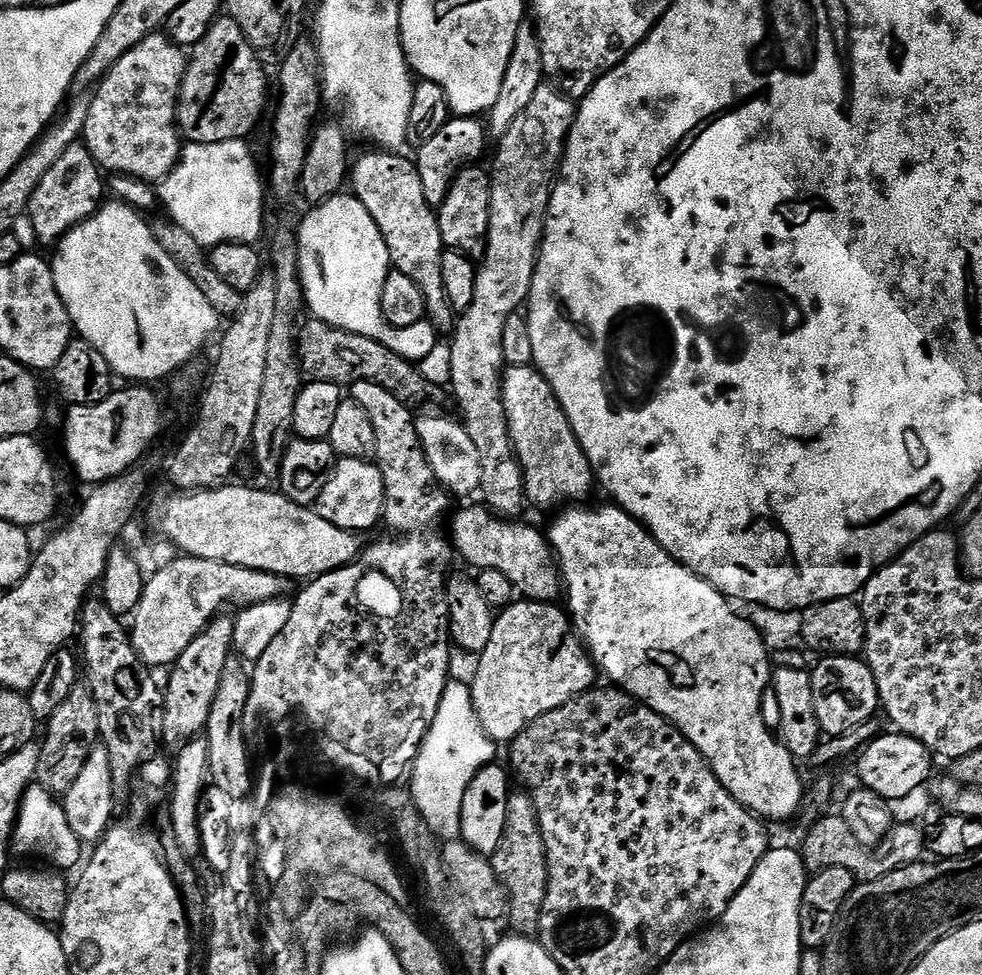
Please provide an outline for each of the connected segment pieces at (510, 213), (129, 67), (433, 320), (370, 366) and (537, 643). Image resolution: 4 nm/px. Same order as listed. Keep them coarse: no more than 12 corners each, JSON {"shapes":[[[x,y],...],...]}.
{"shapes":[[[545,82],[499,137],[474,302],[448,352],[489,512],[524,475],[500,386],[576,117]],[[138,42],[92,96],[82,142],[105,173],[180,163],[185,49]],[[368,150],[350,188],[392,268],[414,278],[433,329],[451,329],[437,209],[415,159]],[[315,318],[299,329],[301,373],[374,382],[409,406],[436,400],[413,361]],[[497,613],[469,688],[507,745],[597,683],[568,614]]]}

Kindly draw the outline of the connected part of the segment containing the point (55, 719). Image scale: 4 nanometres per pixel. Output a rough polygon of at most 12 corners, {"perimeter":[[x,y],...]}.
{"perimeter":[[77,686],[46,722],[38,784],[63,797],[98,746],[98,706]]}

